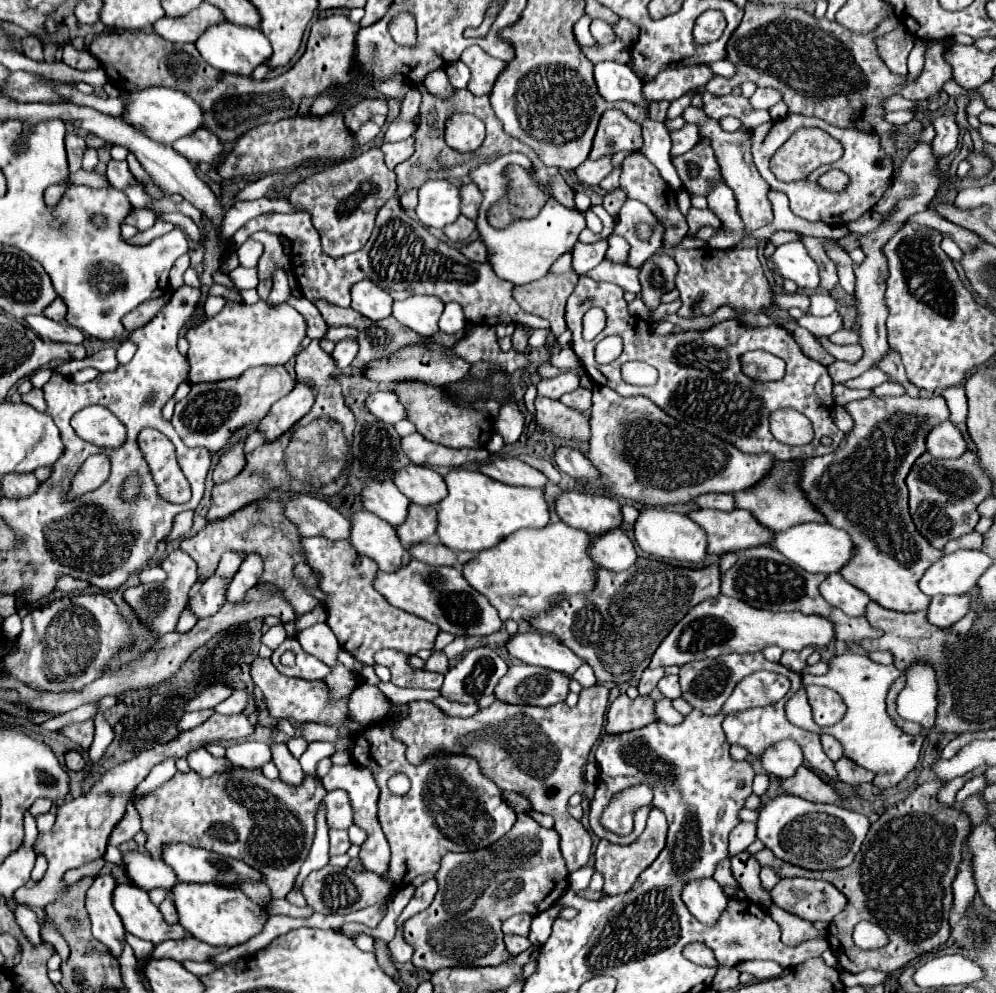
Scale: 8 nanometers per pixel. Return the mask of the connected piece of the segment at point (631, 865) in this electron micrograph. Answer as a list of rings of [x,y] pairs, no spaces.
[[[652,809],[650,813],[652,817],[648,819],[648,825],[644,829],[644,833],[628,847],[618,847],[618,845],[612,845],[608,841],[600,841],[598,843],[598,849],[595,851],[595,864],[594,868],[602,873],[604,877],[604,893],[606,895],[620,895],[620,893],[626,893],[632,889],[634,881],[638,879],[638,875],[648,869],[654,859],[658,857],[658,853],[662,851],[664,847],[664,841],[666,841],[666,817],[658,811],[658,809]]]

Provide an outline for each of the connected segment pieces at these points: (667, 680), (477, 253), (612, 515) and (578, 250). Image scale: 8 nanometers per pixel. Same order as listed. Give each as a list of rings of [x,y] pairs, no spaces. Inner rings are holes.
[[[664,675],[658,683],[658,689],[664,697],[668,699],[678,699],[682,693],[680,693],[680,685],[678,685],[678,675]]]
[[[472,241],[472,243],[464,245],[460,249],[460,253],[464,257],[468,257],[470,261],[476,261],[476,263],[484,263],[486,261],[486,249],[484,249],[484,243],[480,243],[480,241]]]
[[[576,489],[556,495],[556,513],[564,523],[586,531],[592,537],[620,527],[622,523],[620,505],[616,499],[582,493]]]
[[[600,239],[598,243],[576,243],[574,249],[572,249],[572,255],[574,255],[574,261],[572,261],[572,267],[578,275],[584,275],[588,271],[592,271],[604,257],[606,253],[606,239]]]

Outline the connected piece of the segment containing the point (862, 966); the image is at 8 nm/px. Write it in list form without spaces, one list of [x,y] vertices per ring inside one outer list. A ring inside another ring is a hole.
[[[941,780],[922,783],[904,801],[886,809],[870,827],[856,861],[848,869],[812,873],[776,859],[770,849],[762,849],[754,855],[760,867],[772,867],[780,879],[824,879],[846,895],[846,909],[836,915],[828,927],[828,943],[844,971],[862,973],[866,969],[878,969],[894,973],[918,955],[934,951],[948,941],[952,879],[962,861],[960,851],[972,823],[962,811],[944,807],[936,801],[936,793],[943,785]],[[862,919],[882,925],[888,935],[888,945],[872,951],[856,947],[852,933]]]

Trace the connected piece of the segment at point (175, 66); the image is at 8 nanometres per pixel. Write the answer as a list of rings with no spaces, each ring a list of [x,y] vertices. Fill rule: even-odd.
[[[332,15],[332,17],[316,21],[310,29],[306,51],[294,63],[294,67],[290,71],[278,75],[278,77],[262,79],[262,81],[254,81],[250,77],[240,77],[240,75],[232,75],[232,73],[212,69],[212,65],[208,65],[200,57],[198,49],[192,43],[182,45],[182,63],[180,63],[180,45],[164,41],[156,33],[146,33],[146,31],[122,31],[122,33],[100,35],[100,37],[92,39],[92,43],[88,45],[88,51],[100,61],[102,69],[108,75],[108,81],[118,91],[136,91],[136,89],[146,89],[146,87],[152,87],[152,85],[162,85],[162,87],[184,91],[188,97],[192,97],[200,105],[200,109],[206,117],[204,129],[214,133],[222,143],[228,143],[228,141],[238,139],[242,133],[246,133],[248,129],[252,129],[256,125],[262,125],[262,123],[268,123],[268,121],[278,121],[278,119],[284,119],[284,117],[294,117],[298,113],[302,97],[316,97],[316,95],[324,93],[328,87],[353,83],[354,71],[352,69],[354,69],[354,57],[356,57],[358,29],[360,29],[360,25],[352,23],[344,15]]]

